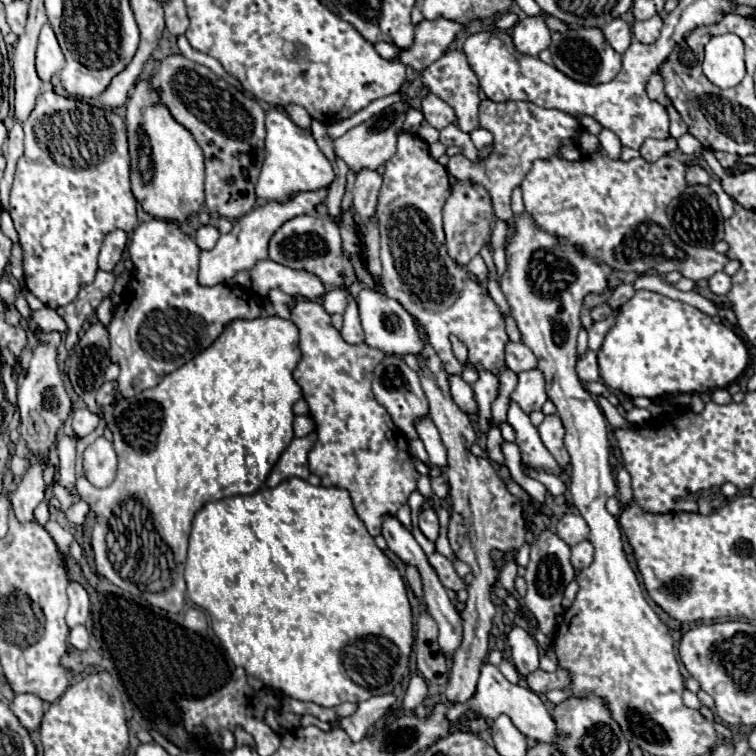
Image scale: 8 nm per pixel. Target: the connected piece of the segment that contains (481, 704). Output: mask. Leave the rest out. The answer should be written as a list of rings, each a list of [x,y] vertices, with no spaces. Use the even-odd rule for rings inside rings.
[[[484,663],[480,667],[480,677],[476,683],[476,693],[472,695],[472,699],[468,699],[466,703],[454,703],[448,711],[448,719],[456,721],[460,719],[460,715],[464,715],[466,711],[474,711],[482,717],[486,717],[488,721],[494,721],[498,715],[508,715],[512,719],[512,723],[518,727],[518,731],[534,741],[542,741],[542,743],[552,743],[556,739],[556,727],[552,721],[552,715],[548,713],[548,709],[544,707],[544,703],[540,701],[540,697],[520,685],[510,683],[496,665]]]

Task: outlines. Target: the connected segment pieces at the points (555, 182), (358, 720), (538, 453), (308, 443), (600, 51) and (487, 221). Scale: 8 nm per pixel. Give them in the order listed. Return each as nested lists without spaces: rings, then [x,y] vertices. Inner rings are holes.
[[[602,151],[588,155],[584,161],[566,161],[566,159],[562,159],[562,157],[552,157],[552,159],[548,159],[548,161],[534,161],[530,173],[528,173],[528,175],[524,177],[524,181],[522,181],[524,205],[526,205],[526,211],[534,217],[534,221],[536,221],[544,231],[556,235],[558,239],[568,241],[570,245],[582,247],[588,255],[596,257],[596,261],[604,261],[604,263],[612,265],[612,269],[616,269],[616,271],[636,271],[636,273],[642,273],[642,271],[646,271],[646,269],[654,267],[654,269],[658,269],[660,273],[680,271],[684,277],[688,277],[688,279],[692,279],[692,281],[710,279],[714,273],[722,271],[724,265],[726,265],[730,259],[728,259],[726,255],[714,251],[713,247],[692,247],[692,245],[686,245],[686,243],[676,235],[676,231],[672,229],[672,225],[670,225],[670,221],[668,221],[668,217],[666,217],[666,211],[664,211],[666,205],[668,205],[668,201],[672,201],[672,197],[678,197],[684,189],[686,189],[686,167],[684,167],[682,161],[678,161],[678,159],[670,157],[670,155],[666,155],[666,157],[662,157],[658,163],[652,163],[652,165],[650,165],[650,163],[646,163],[642,157],[632,159],[632,161],[628,161],[628,163],[624,163],[624,161],[608,161],[608,155],[602,153]]]
[[[394,693],[376,695],[368,701],[362,701],[358,705],[358,711],[352,717],[332,721],[332,729],[342,727],[352,737],[352,741],[360,741],[370,731],[370,727],[376,721],[380,721],[386,715],[386,711],[390,711],[394,707],[394,703],[396,703]]]
[[[510,399],[510,407],[508,407],[508,423],[516,429],[516,445],[522,451],[522,463],[526,463],[534,469],[556,473],[556,475],[562,471],[556,465],[556,459],[544,447],[544,443],[538,435],[538,429],[530,423],[528,415],[512,399]]]
[[[316,431],[308,433],[306,437],[294,437],[292,443],[286,447],[286,451],[280,455],[276,465],[272,467],[266,485],[276,487],[280,481],[286,481],[288,477],[300,477],[308,479],[310,469],[308,469],[308,453],[316,443]]]
[[[598,27],[568,29],[564,33],[554,31],[552,43],[550,43],[550,53],[552,53],[556,69],[560,69],[562,73],[568,73],[568,77],[572,77],[576,81],[588,81],[594,85],[612,81],[612,77],[616,77],[616,73],[622,69],[622,55],[610,47],[610,43],[606,41],[604,33]]]
[[[454,181],[450,187],[446,205],[442,209],[442,215],[444,215],[444,233],[446,233],[448,253],[456,263],[460,265],[468,263],[474,255],[480,253],[484,245],[490,243],[494,209],[492,209],[490,193],[486,191],[484,185],[478,185],[472,181]]]

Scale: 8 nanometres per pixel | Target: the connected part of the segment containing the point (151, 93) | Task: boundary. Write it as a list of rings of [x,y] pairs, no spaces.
[[[148,79],[136,83],[136,91],[128,101],[126,111],[126,125],[128,125],[128,143],[130,143],[130,157],[132,157],[132,193],[142,209],[164,221],[186,221],[190,215],[196,215],[204,205],[204,157],[200,145],[192,133],[188,133],[180,123],[172,121],[172,115],[164,105],[158,103],[156,89],[150,89]]]

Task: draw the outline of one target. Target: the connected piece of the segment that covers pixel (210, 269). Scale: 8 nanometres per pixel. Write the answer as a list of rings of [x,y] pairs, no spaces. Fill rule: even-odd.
[[[326,189],[320,191],[312,191],[312,193],[298,193],[294,199],[290,199],[288,203],[266,203],[250,213],[246,213],[244,217],[240,217],[232,231],[226,235],[220,235],[218,243],[214,245],[214,249],[210,251],[200,251],[200,267],[198,267],[198,283],[204,287],[214,287],[220,283],[228,283],[238,271],[250,271],[258,261],[268,259],[268,241],[272,237],[272,233],[288,219],[302,215],[302,213],[316,213],[314,205],[318,205],[320,201],[324,201],[324,197],[328,195]]]

